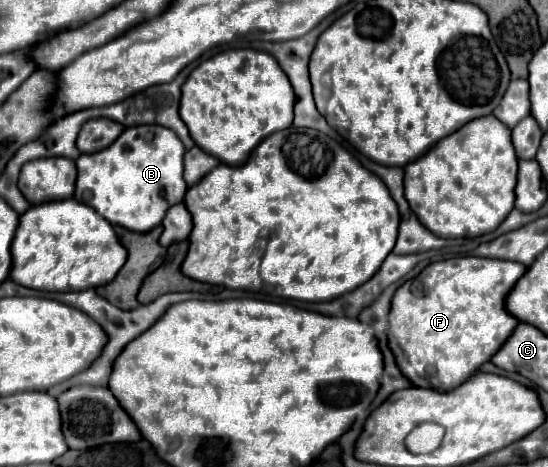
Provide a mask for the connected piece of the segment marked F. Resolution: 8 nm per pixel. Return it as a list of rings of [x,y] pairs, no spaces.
[[[464,256],[428,264],[416,278],[404,282],[394,294],[388,328],[390,348],[404,376],[408,376],[414,386],[434,388],[440,392],[450,392],[466,382],[466,378],[470,378],[500,350],[502,342],[506,342],[514,332],[514,326],[518,326],[518,320],[506,310],[504,302],[524,274],[526,266],[518,262]]]

